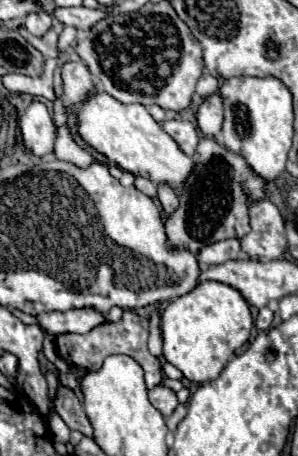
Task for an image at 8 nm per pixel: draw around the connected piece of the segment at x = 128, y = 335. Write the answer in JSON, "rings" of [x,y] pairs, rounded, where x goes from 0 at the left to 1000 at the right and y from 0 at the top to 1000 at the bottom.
{"rings":[[[416,682],[409,700],[396,708],[376,708],[376,704],[349,704],[342,713],[315,717],[309,726],[295,726],[289,735],[262,735],[262,730],[208,730],[208,735],[188,735],[188,770],[195,779],[228,796],[228,800],[255,800],[255,805],[275,805],[275,809],[295,809],[295,814],[322,814],[336,809],[342,792],[362,783],[362,779],[436,779],[443,787],[463,792],[463,800],[483,809],[483,827],[490,827],[490,849],[510,853],[523,844],[544,840],[550,831],[550,818],[544,818],[544,796],[530,783],[517,783],[490,752],[497,752],[497,700],[456,691],[450,682]]]}

